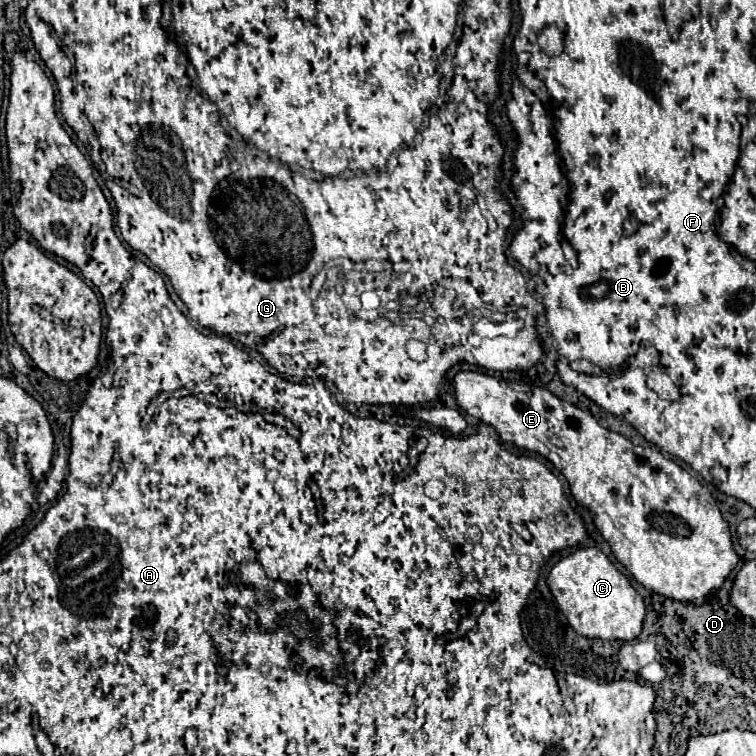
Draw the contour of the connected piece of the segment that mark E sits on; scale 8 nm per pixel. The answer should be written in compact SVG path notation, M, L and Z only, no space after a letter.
M461 370L453 376L453 392L457 404L469 416L479 418L483 424L491 426L503 442L541 454L567 478L571 496L577 500L579 506L585 506L593 512L597 532L601 532L601 536L609 542L615 558L641 586L661 596L685 600L697 606L715 596L715 592L725 582L727 574L737 564L737 554L733 550L729 526L723 520L717 502L697 482L697 478L681 470L657 448L643 448L631 444L625 436L599 426L591 412L585 412L565 400L559 400L545 388L519 392L503 380L491 378L481 372Z

